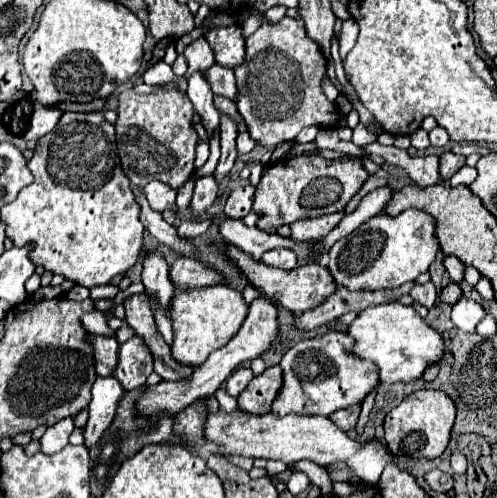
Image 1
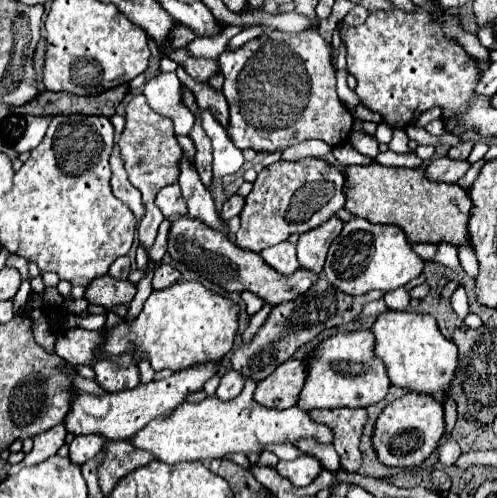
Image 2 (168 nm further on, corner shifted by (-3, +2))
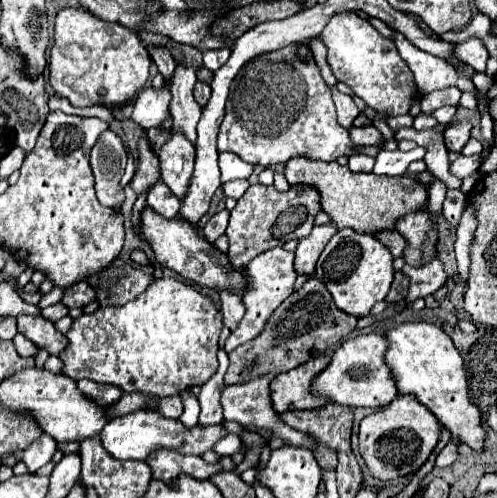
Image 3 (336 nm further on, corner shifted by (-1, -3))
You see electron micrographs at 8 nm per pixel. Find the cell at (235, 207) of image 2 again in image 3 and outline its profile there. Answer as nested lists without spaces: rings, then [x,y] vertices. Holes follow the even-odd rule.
[[[227,209],[215,213],[215,215],[207,221],[207,225],[203,227],[203,237],[207,237],[207,241],[213,243],[219,235],[225,233],[225,229],[227,229],[227,221],[229,221],[229,211],[227,211]]]

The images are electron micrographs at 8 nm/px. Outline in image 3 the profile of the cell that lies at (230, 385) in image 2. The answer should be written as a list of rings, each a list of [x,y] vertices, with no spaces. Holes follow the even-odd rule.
[[[221,349],[219,351],[219,369],[217,369],[217,373],[201,387],[201,393],[199,393],[199,403],[201,403],[199,423],[201,425],[215,425],[215,423],[223,421],[221,393],[225,389],[225,383],[223,383],[225,371],[227,371],[227,353]]]

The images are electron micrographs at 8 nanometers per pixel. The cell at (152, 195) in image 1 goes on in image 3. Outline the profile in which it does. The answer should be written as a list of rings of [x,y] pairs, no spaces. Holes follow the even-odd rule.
[[[159,181],[159,183],[149,191],[149,195],[147,195],[147,205],[149,205],[155,213],[159,213],[159,215],[163,215],[163,217],[167,217],[167,219],[179,217],[179,209],[181,209],[181,201],[171,193],[171,189],[169,189],[163,181]]]

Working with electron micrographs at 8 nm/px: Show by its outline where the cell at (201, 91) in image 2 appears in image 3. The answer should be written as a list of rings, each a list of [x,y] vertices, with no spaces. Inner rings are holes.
[[[197,81],[195,89],[193,89],[193,95],[195,95],[195,101],[197,101],[201,107],[205,107],[207,101],[209,101],[209,85]]]

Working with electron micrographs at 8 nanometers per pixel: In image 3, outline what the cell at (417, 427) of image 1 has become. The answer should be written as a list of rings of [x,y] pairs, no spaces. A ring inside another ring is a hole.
[[[399,395],[389,407],[375,411],[361,421],[359,451],[373,477],[383,481],[397,479],[401,475],[409,475],[409,471],[415,473],[427,461],[427,457],[431,455],[431,451],[439,441],[439,431],[441,431],[441,425],[437,417],[425,405],[421,405],[417,397]],[[399,429],[407,429],[415,441],[407,443],[405,439],[399,439],[395,435],[395,431]]]

